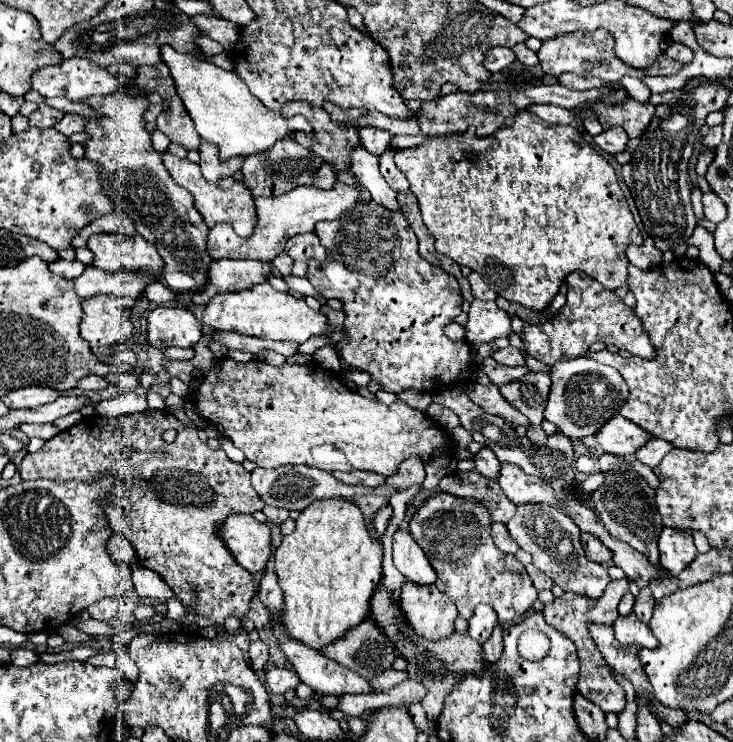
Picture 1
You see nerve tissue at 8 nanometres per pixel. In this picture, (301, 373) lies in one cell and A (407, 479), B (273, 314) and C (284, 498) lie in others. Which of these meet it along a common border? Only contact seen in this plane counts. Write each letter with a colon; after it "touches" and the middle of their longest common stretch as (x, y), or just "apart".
A: touches (406, 459)
B: apart
C: touches (294, 464)

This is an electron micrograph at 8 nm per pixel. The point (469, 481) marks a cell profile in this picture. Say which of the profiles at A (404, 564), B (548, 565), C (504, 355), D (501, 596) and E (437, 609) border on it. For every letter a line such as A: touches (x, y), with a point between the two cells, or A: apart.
A: apart
B: touches (513, 515)
C: apart
D: touches (471, 499)
E: apart

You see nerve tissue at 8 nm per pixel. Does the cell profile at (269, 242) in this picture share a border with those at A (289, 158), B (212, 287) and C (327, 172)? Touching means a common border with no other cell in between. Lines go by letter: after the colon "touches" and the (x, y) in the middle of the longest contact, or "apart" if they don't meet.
A: touches (283, 193)
B: touches (242, 258)
C: touches (322, 188)

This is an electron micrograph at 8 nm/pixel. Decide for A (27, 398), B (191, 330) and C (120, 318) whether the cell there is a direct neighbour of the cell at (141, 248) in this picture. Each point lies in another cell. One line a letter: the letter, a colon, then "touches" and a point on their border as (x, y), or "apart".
A: apart
B: apart
C: apart

